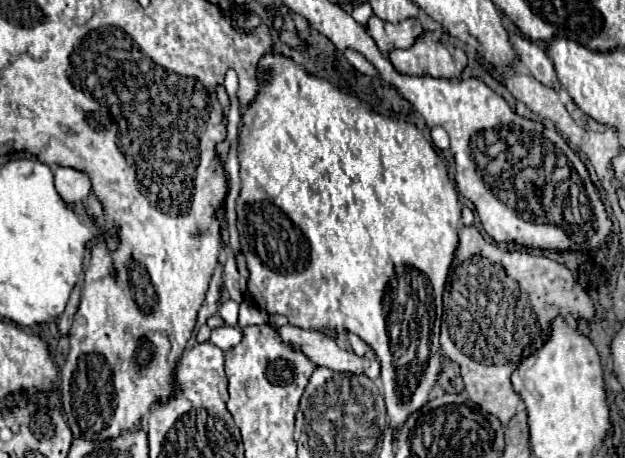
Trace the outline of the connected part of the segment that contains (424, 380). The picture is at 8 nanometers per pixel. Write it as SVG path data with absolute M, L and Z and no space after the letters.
M280 54L264 56L260 60L260 68L270 70L268 82L262 84L260 94L246 108L242 116L244 126L240 130L240 146L238 146L242 192L236 204L236 212L238 212L236 226L240 232L242 254L246 256L248 270L250 270L248 290L252 298L260 302L262 310L268 310L268 314L284 314L292 326L308 328L308 330L342 326L348 332L360 336L374 350L382 366L380 378L384 384L388 426L392 428L394 440L396 440L400 426L408 420L408 414L420 410L420 406L430 402L430 392L434 390L438 376L442 372L442 350L438 344L440 320L442 320L442 294L444 294L444 286L446 286L448 272L452 266L452 258L456 254L460 218L462 218L462 206L460 206L456 186L448 178L448 170L444 162L438 158L438 154L434 152L432 144L422 136L422 132L414 124L406 124L406 122L370 112L368 104L364 104L362 100L342 94L328 80L310 76L302 66L294 64L290 58L284 58Z

